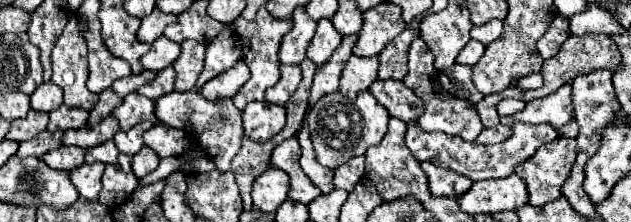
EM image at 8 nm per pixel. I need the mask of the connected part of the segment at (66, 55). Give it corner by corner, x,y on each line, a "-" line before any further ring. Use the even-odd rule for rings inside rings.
70,16
64,32
60,34
60,38
54,44
52,50
52,82
58,84
64,90
64,104
70,108
84,108
84,110
92,110
94,104
98,102
96,94
90,94
86,88
86,80
88,80
88,62
86,62
86,40
78,28
78,20
76,16

